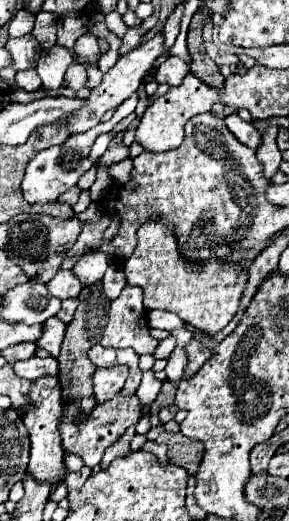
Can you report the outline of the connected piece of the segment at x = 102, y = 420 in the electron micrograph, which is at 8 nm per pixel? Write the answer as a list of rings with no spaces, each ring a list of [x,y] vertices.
[[[118,393],[114,399],[102,403],[102,405],[96,405],[94,411],[90,413],[90,417],[86,421],[80,421],[80,423],[74,423],[74,417],[78,413],[78,405],[70,403],[70,405],[64,405],[64,415],[62,415],[62,421],[60,421],[60,435],[62,435],[62,447],[66,453],[74,453],[74,455],[80,455],[84,459],[84,463],[88,467],[96,467],[106,451],[108,445],[112,445],[114,441],[120,439],[120,435],[132,425],[132,423],[138,423],[140,417],[142,417],[142,409],[140,409],[140,403],[138,403],[138,397],[136,395],[122,395]]]

